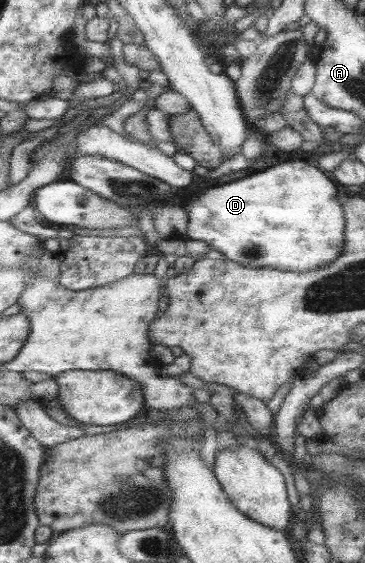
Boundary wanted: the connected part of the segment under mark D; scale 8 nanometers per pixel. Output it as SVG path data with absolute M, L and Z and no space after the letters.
M302 160L274 164L236 182L204 189L188 199L182 210L187 214L184 236L205 242L207 248L216 248L226 260L250 268L318 270L337 260L343 249L343 210L336 198L336 186L325 171Z

